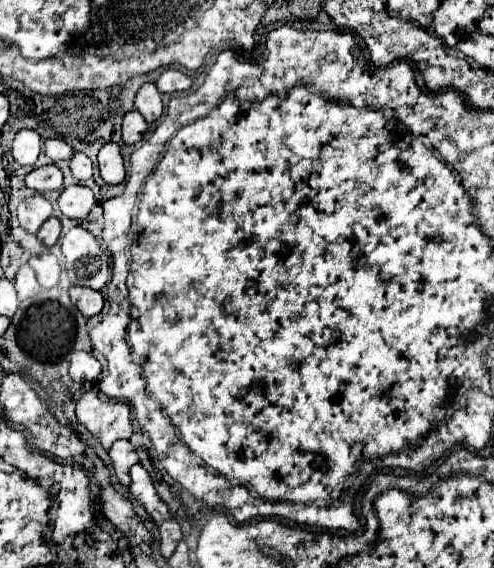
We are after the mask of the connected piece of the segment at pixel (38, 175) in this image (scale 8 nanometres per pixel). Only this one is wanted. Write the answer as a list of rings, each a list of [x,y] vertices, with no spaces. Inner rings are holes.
[[[52,164],[52,166],[42,166],[32,170],[26,176],[26,186],[36,192],[48,192],[48,190],[58,190],[62,186],[62,172]]]

